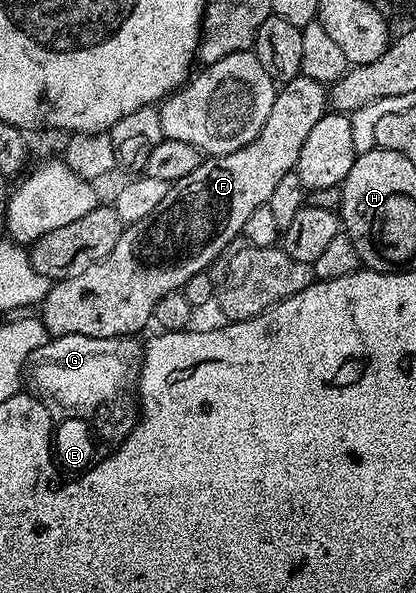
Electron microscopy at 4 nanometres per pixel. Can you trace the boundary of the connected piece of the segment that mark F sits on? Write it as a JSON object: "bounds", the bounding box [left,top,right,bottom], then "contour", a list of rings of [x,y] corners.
{"bounds":[38,74,329,338],"contour":[[[301,74],[294,80],[283,83],[276,91],[274,108],[262,124],[262,132],[250,140],[238,152],[209,157],[182,180],[171,183],[158,208],[142,220],[125,225],[114,252],[98,264],[86,268],[86,272],[73,278],[61,278],[49,285],[48,295],[38,307],[38,317],[52,336],[94,336],[95,338],[126,338],[139,335],[147,322],[153,321],[152,313],[162,296],[183,291],[192,276],[207,271],[212,261],[223,255],[243,235],[246,220],[250,220],[254,208],[267,206],[270,195],[282,180],[293,173],[298,164],[298,152],[306,144],[306,136],[329,109],[329,87],[318,80],[310,80]]]}

